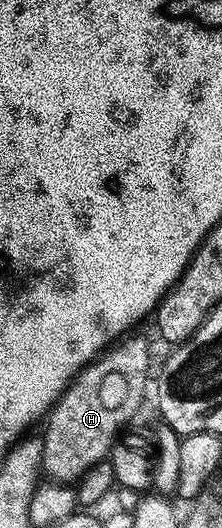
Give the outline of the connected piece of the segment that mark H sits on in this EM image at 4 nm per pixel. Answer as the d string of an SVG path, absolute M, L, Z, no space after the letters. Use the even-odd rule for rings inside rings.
M140 332L123 336L95 361L84 366L48 412L41 437L41 471L57 485L77 483L91 467L105 461L117 441L120 428L126 428L138 410L145 386L150 381L148 370L152 361L149 339L136 333Z

